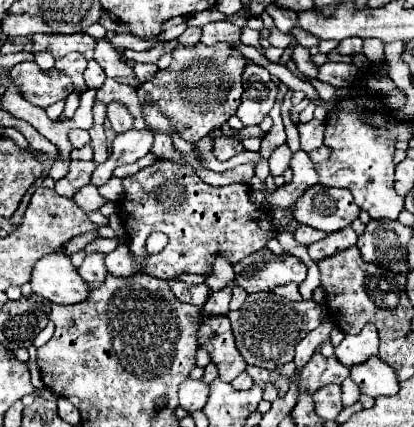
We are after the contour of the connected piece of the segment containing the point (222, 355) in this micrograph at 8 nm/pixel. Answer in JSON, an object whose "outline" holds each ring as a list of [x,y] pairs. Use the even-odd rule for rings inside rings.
{"outline":[[[199,314],[197,340],[199,346],[209,352],[211,362],[219,368],[219,378],[223,382],[233,382],[245,370],[247,364],[235,348],[227,316],[221,314],[219,318],[203,318],[203,314]]]}

